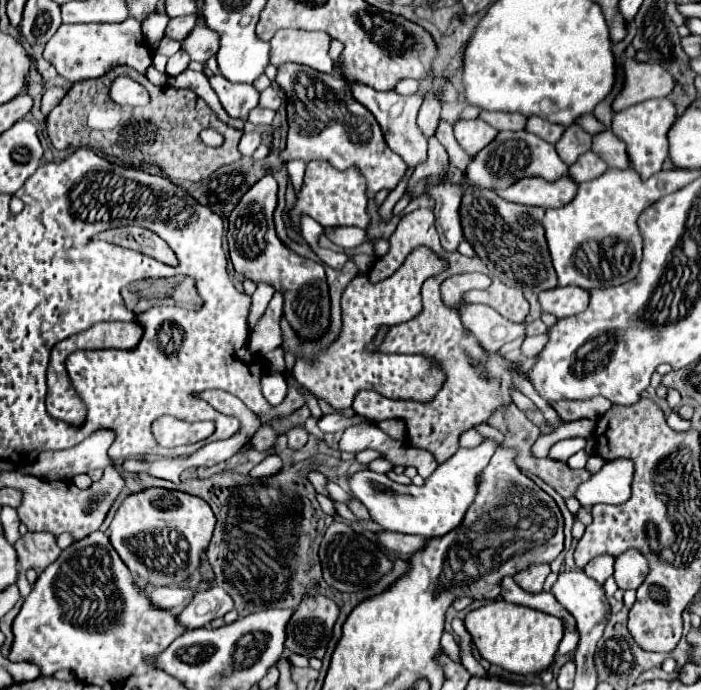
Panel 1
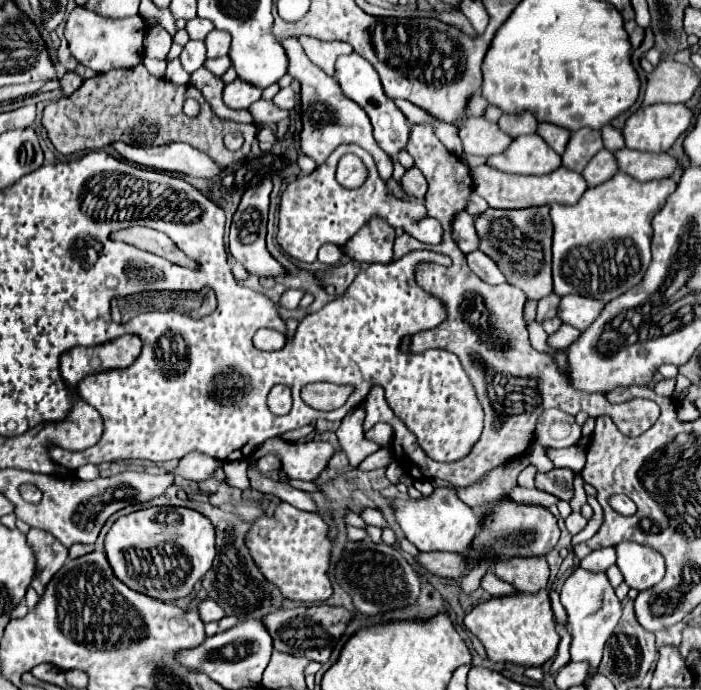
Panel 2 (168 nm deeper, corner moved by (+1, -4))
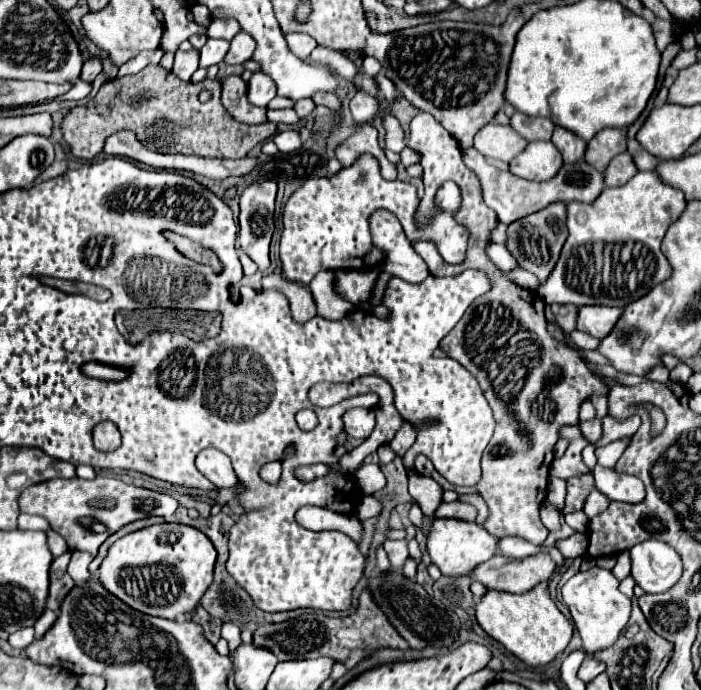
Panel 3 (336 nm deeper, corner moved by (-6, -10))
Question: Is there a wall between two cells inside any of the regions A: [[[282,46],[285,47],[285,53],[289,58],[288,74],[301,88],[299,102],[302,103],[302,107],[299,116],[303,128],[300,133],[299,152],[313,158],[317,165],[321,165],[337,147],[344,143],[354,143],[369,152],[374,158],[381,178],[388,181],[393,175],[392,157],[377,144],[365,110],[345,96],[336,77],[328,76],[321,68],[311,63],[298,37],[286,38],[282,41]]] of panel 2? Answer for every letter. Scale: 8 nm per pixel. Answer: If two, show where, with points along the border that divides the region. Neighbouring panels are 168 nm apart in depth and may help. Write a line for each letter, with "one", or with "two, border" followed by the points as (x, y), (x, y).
A: one

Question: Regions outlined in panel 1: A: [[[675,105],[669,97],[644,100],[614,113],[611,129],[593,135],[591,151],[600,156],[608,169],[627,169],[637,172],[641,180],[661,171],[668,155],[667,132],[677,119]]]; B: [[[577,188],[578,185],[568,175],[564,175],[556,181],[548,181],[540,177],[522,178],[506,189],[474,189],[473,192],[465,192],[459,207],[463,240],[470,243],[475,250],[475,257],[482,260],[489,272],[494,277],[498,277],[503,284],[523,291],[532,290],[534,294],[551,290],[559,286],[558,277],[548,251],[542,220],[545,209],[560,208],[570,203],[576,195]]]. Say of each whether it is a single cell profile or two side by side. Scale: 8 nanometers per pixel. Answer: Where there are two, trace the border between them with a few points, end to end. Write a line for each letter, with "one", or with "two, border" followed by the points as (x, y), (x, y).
A: two, border (611, 128), (611, 131), (625, 145), (629, 167)
B: two, border (494, 191), (509, 201), (545, 208)

